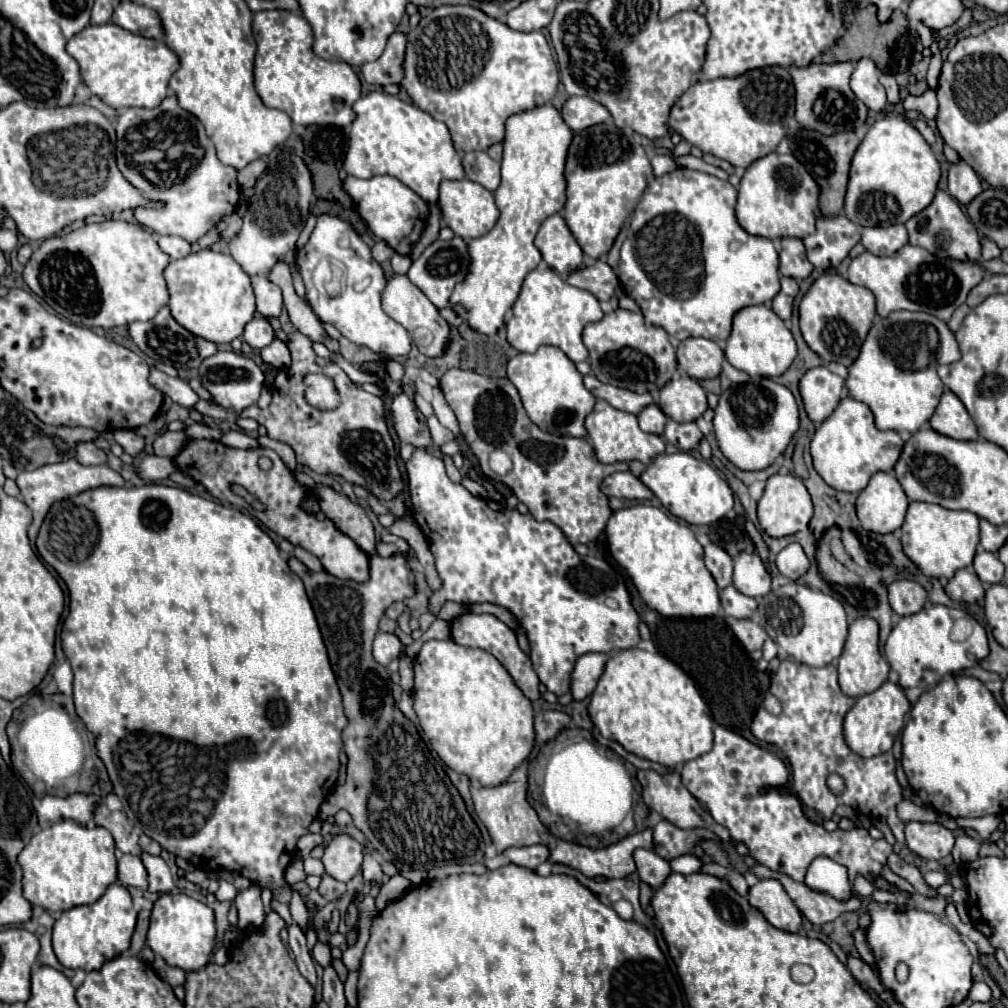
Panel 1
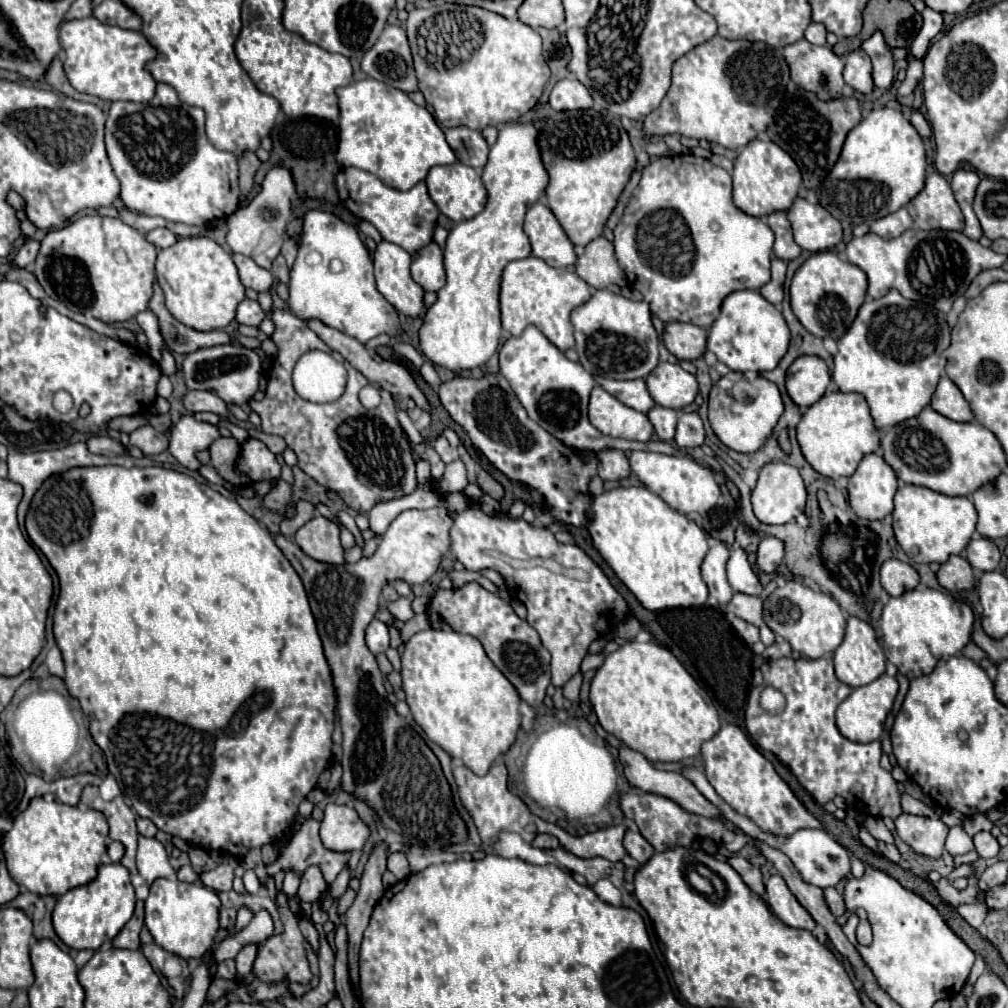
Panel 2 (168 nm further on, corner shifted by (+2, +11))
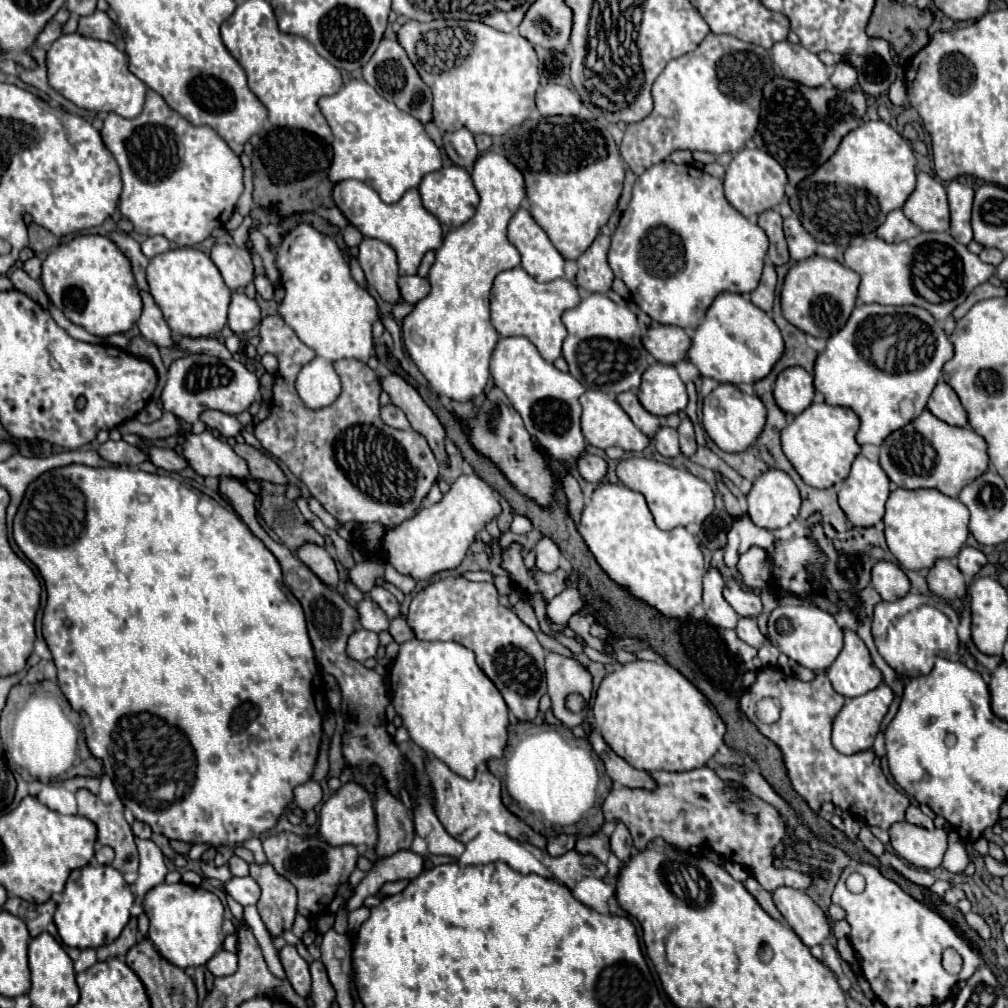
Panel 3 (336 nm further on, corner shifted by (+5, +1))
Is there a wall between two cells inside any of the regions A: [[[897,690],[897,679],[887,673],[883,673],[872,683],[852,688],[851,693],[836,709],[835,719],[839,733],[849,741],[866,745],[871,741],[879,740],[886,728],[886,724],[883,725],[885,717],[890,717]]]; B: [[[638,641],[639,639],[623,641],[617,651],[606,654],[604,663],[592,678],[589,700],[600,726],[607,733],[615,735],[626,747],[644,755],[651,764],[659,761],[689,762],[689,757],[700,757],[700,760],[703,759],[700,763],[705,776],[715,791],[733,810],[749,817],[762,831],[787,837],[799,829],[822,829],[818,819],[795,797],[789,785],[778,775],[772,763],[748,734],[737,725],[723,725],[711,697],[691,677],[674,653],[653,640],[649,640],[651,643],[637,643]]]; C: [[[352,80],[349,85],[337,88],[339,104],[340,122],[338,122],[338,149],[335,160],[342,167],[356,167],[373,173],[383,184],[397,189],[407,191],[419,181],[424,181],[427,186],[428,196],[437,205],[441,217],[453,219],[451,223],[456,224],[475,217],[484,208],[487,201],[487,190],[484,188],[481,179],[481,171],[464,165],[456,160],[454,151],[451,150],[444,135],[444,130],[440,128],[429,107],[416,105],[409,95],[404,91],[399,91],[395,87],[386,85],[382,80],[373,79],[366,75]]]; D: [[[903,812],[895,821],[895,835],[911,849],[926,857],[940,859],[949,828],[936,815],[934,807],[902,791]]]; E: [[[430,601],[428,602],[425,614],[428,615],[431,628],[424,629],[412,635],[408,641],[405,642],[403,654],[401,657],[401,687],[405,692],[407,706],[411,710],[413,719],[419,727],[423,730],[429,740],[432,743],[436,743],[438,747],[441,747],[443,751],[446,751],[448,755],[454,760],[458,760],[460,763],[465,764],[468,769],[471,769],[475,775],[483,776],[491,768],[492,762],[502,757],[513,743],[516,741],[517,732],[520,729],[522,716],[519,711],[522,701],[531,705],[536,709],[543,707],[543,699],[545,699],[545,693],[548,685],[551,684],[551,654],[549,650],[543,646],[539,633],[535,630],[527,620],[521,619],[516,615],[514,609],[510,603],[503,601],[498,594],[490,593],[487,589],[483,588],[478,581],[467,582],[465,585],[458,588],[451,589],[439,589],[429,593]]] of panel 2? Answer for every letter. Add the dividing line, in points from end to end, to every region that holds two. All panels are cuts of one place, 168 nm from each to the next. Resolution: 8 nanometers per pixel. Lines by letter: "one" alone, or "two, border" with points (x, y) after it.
A: one
B: two, border (723, 725), (701, 746), (700, 756)
C: two, border (456, 162), (436, 164), (426, 174), (424, 179)
D: two, border (904, 812), (932, 818), (938, 817)
E: two, border (431, 628), (447, 628), (474, 636), (480, 642), (486, 656), (508, 680), (522, 700)

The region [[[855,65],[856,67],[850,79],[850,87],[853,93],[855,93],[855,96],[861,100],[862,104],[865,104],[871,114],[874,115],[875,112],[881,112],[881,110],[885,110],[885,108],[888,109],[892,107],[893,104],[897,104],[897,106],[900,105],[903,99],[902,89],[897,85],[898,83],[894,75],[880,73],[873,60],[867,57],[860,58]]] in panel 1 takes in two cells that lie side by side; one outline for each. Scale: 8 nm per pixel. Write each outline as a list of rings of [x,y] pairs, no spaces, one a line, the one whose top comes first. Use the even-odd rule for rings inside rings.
[[[867,57],[860,58],[855,65],[850,79],[850,87],[855,96],[873,115],[875,112],[888,109],[887,95],[880,82],[880,71],[877,65]]]
[[[880,73],[880,82],[885,88],[889,107],[892,107],[893,104],[899,106],[903,99],[902,89],[897,85],[894,75]]]

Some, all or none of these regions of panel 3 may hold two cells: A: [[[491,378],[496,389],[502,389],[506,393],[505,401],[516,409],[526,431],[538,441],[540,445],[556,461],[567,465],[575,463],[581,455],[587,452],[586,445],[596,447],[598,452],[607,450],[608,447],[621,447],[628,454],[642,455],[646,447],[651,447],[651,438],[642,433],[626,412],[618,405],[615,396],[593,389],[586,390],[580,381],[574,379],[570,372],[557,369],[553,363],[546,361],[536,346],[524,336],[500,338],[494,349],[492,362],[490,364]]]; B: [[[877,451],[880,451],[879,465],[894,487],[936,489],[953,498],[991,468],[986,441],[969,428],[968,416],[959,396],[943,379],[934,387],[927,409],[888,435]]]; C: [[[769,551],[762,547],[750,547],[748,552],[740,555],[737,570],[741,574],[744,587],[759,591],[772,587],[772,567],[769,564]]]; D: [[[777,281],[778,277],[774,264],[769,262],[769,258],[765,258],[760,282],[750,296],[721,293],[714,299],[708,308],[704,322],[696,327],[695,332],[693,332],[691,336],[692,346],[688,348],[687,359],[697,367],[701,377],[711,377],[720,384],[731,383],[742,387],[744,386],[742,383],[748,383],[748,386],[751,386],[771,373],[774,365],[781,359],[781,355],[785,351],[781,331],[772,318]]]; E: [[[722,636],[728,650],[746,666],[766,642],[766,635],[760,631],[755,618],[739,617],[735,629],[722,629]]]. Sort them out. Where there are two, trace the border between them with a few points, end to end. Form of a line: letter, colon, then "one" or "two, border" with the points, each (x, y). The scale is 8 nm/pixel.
A: two, border (587, 390), (578, 400), (581, 406), (581, 432), (589, 443)
B: two, border (927, 407), (934, 415), (949, 424), (968, 427)
C: one
D: two, border (750, 296), (751, 301), (771, 317)
E: two, border (735, 629), (735, 632), (756, 650)

